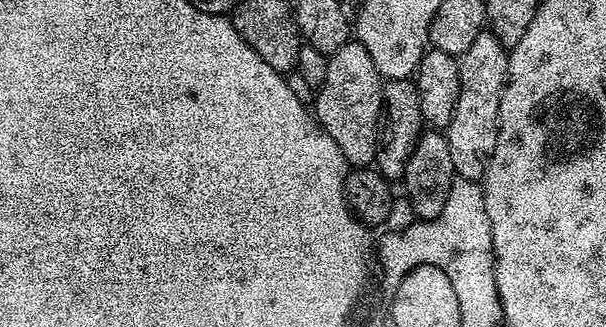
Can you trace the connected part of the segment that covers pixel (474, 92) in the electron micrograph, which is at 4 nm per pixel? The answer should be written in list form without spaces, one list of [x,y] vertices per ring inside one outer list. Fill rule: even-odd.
[[[484,31],[473,39],[473,43],[469,43],[469,51],[458,58],[461,91],[457,99],[457,111],[453,111],[453,119],[445,130],[456,178],[479,181],[491,162],[499,134],[501,95],[507,85],[508,56],[509,51],[500,43],[497,35]]]

